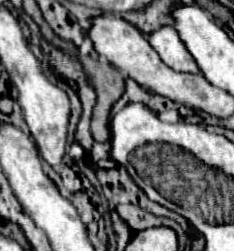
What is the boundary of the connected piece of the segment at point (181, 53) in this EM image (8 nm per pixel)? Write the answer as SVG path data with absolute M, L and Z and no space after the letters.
M162 26L154 32L150 32L148 36L150 46L158 52L160 60L170 66L172 70L178 72L198 72L198 66L194 62L194 58L190 56L190 52L182 46L176 30L172 26Z

